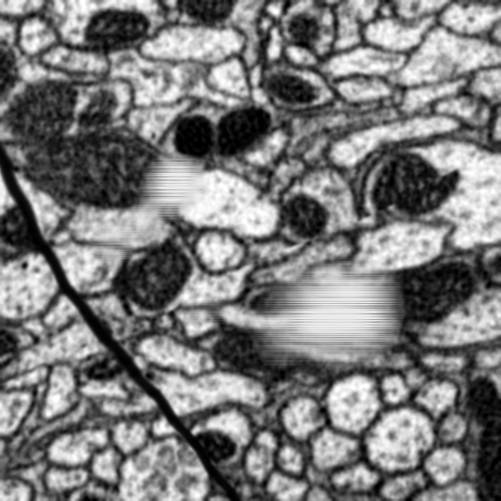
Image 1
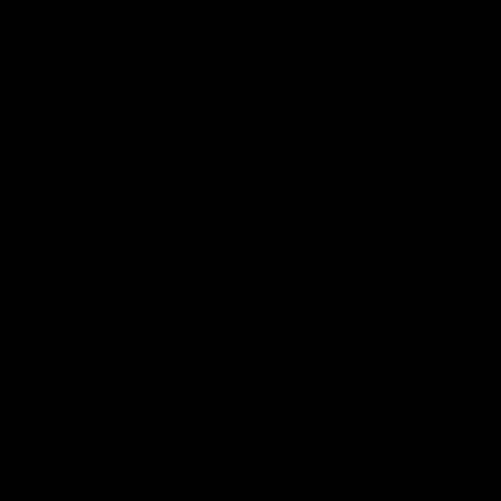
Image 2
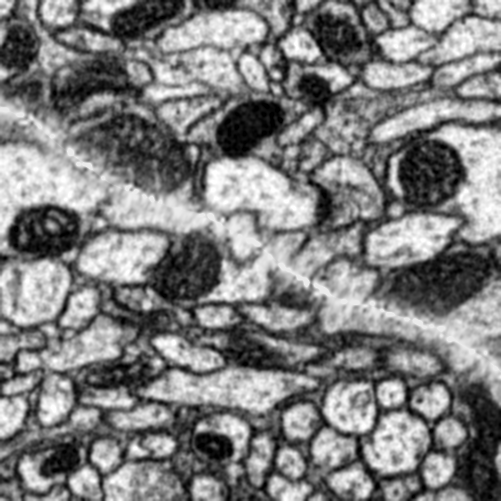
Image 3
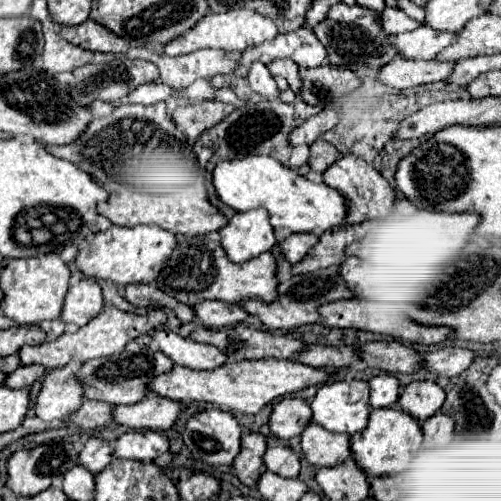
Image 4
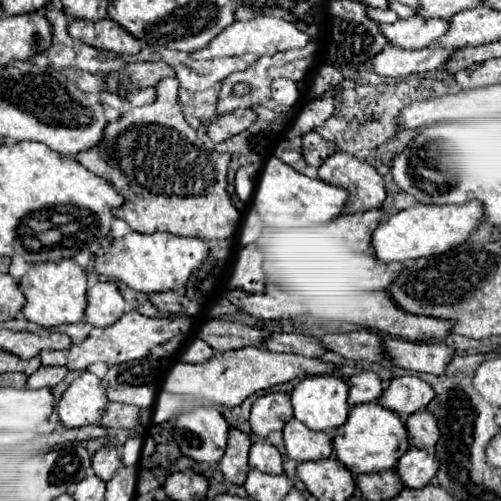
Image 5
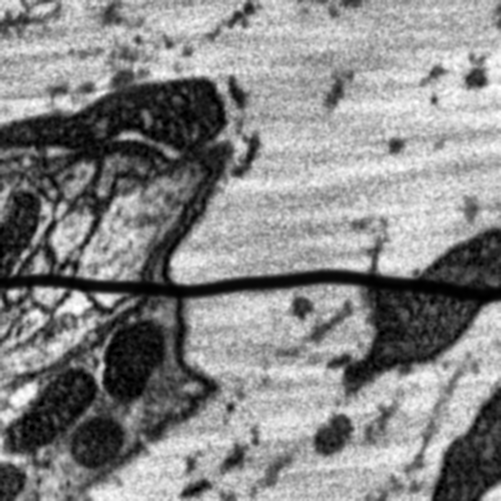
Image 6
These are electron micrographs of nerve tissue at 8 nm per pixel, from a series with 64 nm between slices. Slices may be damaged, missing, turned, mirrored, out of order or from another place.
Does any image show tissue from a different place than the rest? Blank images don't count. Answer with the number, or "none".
6

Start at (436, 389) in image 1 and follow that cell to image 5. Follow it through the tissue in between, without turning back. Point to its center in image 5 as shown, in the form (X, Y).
(408, 395)

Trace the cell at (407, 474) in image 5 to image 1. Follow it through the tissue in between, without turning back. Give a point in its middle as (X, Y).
(445, 463)

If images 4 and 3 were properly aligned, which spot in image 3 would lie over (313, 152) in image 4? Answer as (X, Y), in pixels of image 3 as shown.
(308, 150)

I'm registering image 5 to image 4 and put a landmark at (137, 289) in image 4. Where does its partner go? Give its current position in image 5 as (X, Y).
(156, 296)

